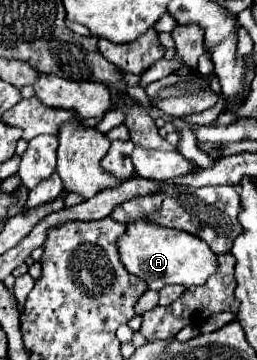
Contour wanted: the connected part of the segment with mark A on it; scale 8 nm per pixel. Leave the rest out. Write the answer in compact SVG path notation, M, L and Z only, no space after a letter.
M138 219L134 223L126 225L126 233L116 243L118 255L122 265L128 269L128 273L144 279L148 289L160 291L164 285L204 285L206 279L216 273L216 255L210 251L210 247L196 235L160 227L148 219Z

